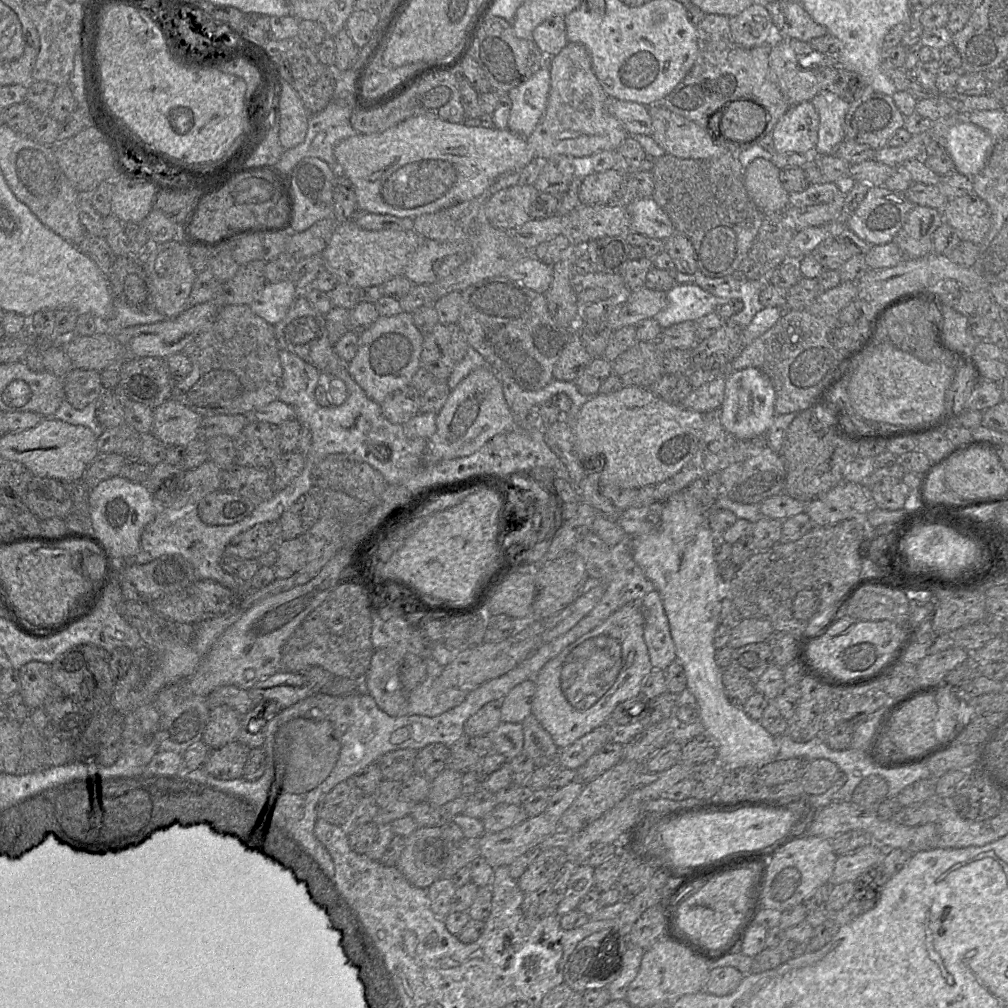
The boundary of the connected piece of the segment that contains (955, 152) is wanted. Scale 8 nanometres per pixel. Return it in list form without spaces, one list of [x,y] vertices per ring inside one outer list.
[[[962,120],[955,124],[947,134],[946,151],[954,162],[956,172],[972,178],[985,166],[996,140],[981,127]]]

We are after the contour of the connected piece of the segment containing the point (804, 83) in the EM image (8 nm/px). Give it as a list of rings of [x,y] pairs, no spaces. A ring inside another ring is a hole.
[[[779,39],[770,43],[769,66],[785,100],[790,106],[811,101],[821,91],[815,72],[820,69],[800,67],[789,39]]]

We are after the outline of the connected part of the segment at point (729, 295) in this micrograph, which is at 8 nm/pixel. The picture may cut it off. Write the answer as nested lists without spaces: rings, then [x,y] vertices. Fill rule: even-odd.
[[[739,268],[733,274],[720,278],[707,277],[699,269],[694,274],[674,272],[674,277],[676,284],[696,284],[723,300],[741,300],[743,308],[728,320],[740,328],[749,325],[754,315],[764,307],[760,293],[765,280],[746,279],[739,273]]]

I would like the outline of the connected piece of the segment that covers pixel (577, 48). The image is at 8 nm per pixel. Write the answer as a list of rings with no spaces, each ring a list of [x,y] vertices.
[[[568,42],[555,56],[548,60],[550,69],[550,90],[546,110],[534,132],[526,138],[531,157],[545,161],[555,155],[568,155],[578,161],[585,161],[600,151],[616,151],[629,136],[623,125],[607,110],[608,95],[603,91],[593,72],[591,58],[586,47],[580,43]]]

